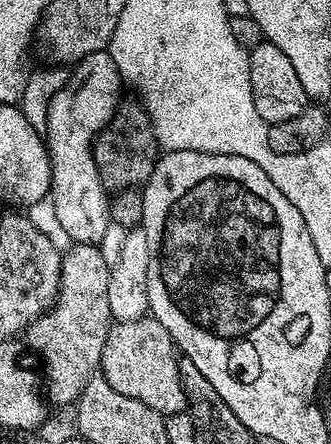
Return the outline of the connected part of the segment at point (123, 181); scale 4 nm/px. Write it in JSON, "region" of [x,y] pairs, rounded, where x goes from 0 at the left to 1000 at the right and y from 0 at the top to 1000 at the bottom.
{"region":[[[366,227],[350,257],[293,304],[278,347],[305,410],[326,432],[408,428],[447,408],[477,354],[477,331],[459,273],[420,227]]]}

